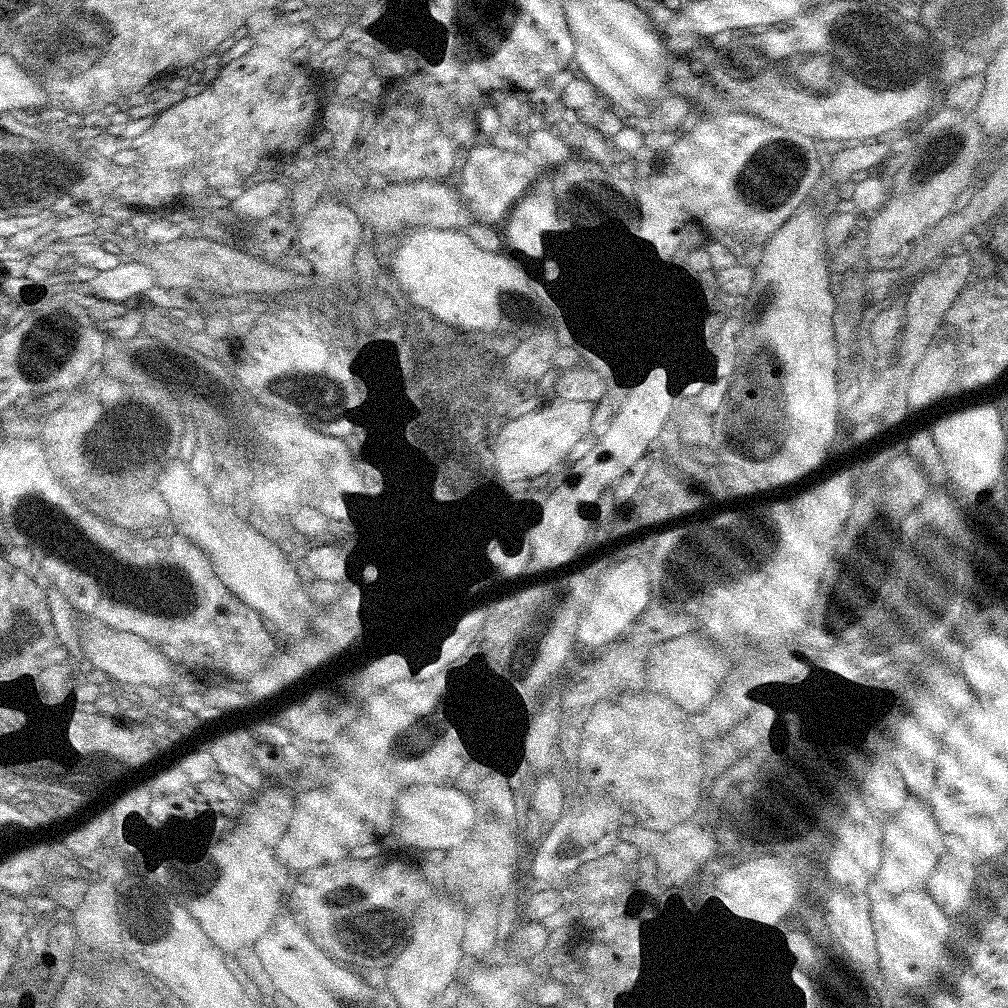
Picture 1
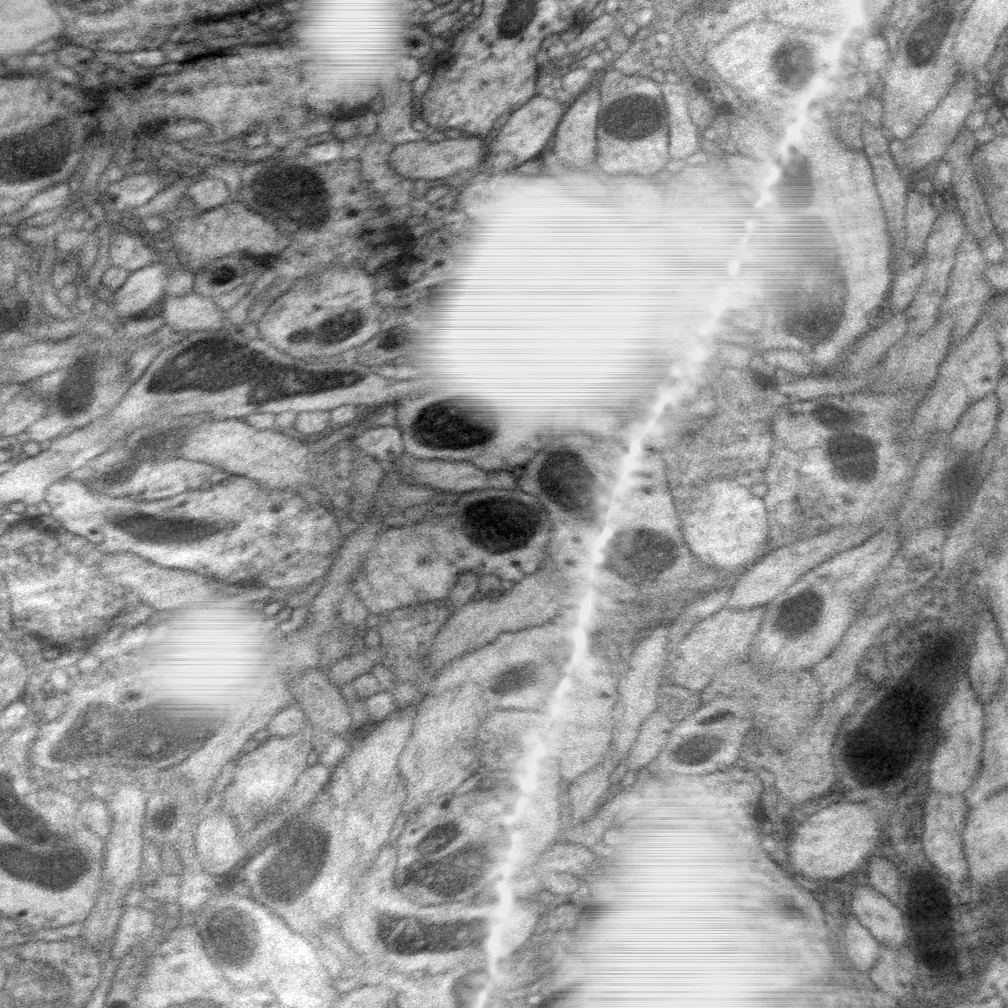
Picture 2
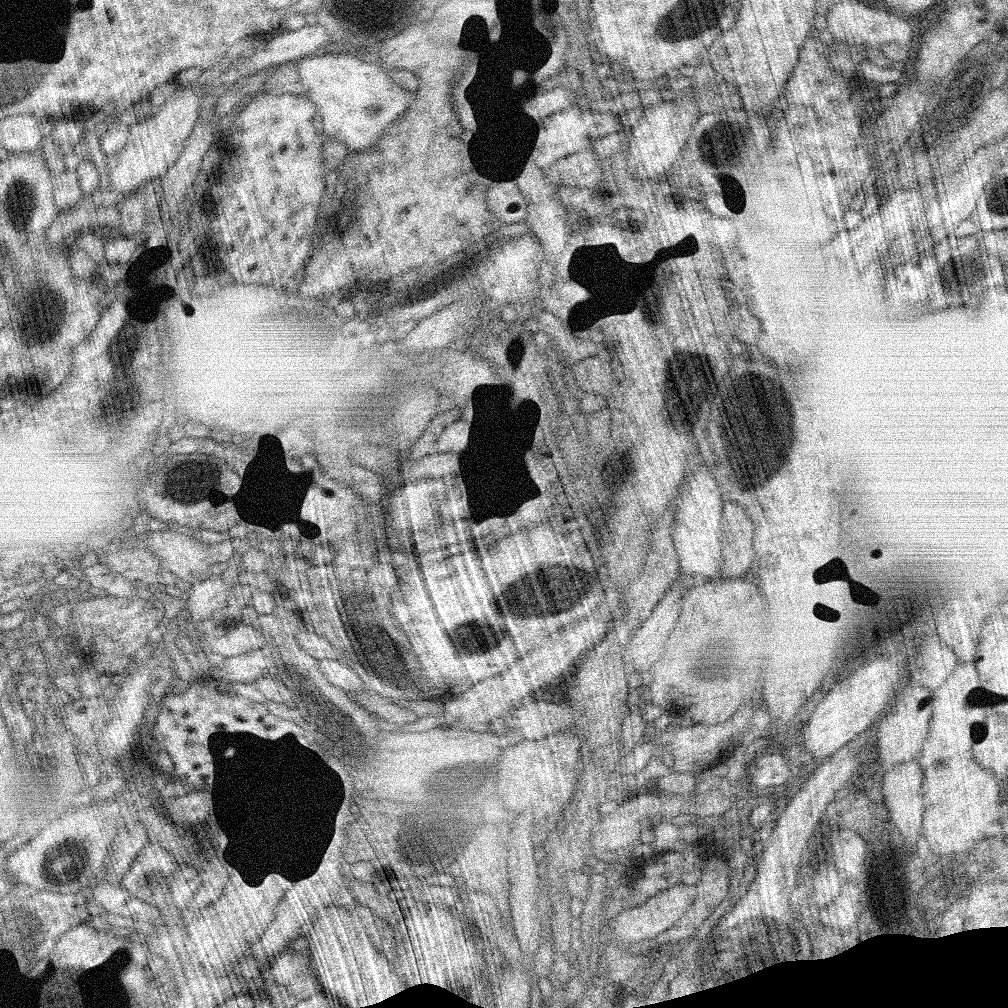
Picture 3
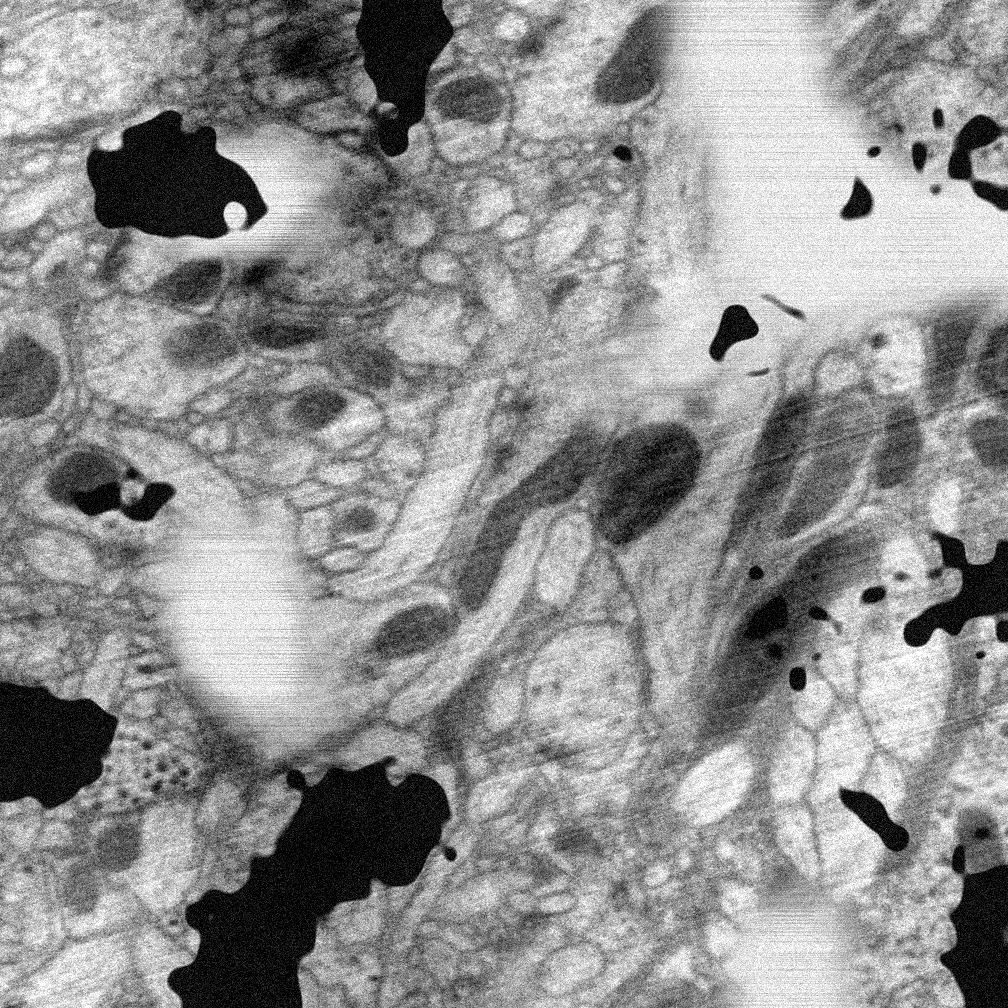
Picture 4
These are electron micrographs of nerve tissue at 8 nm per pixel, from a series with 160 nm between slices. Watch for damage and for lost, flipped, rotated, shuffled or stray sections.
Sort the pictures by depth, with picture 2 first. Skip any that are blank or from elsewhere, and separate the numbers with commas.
2, 1, 4, 3

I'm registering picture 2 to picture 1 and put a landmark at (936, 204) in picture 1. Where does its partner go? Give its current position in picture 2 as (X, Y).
(950, 62)

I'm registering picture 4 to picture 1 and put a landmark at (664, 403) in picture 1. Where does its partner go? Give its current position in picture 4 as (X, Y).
(548, 289)

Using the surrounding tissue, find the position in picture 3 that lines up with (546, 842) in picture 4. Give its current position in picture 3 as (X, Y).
(660, 786)

